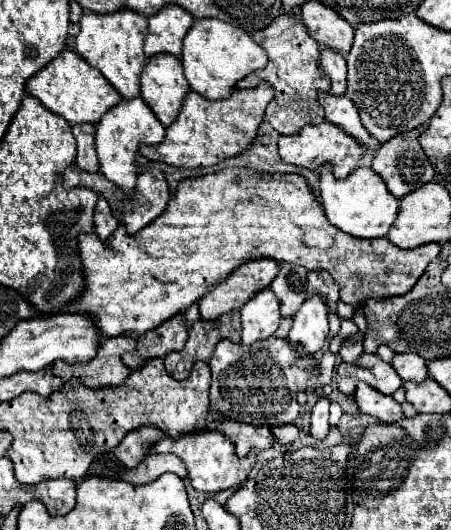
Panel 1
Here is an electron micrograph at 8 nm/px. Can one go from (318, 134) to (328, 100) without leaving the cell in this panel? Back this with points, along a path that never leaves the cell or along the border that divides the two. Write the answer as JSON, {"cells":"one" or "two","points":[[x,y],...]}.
{"cells":"two","points":[[326,120],[338,125],[349,135],[356,137],[369,152]]}

